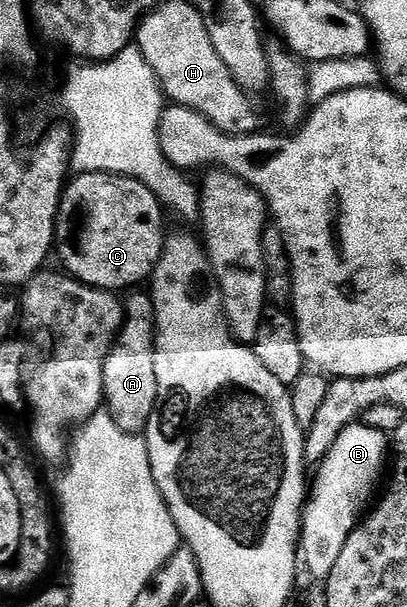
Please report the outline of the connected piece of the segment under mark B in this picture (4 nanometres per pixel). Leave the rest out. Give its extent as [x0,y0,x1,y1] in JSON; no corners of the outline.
[299,424,390,580]

